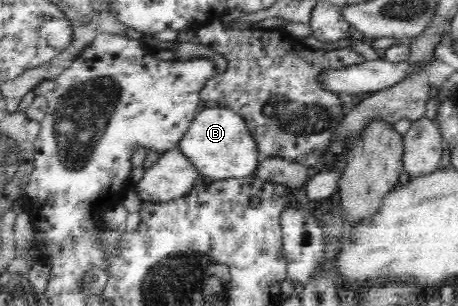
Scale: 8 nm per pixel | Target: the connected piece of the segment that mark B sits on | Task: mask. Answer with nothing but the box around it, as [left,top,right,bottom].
[176,105,260,181]

